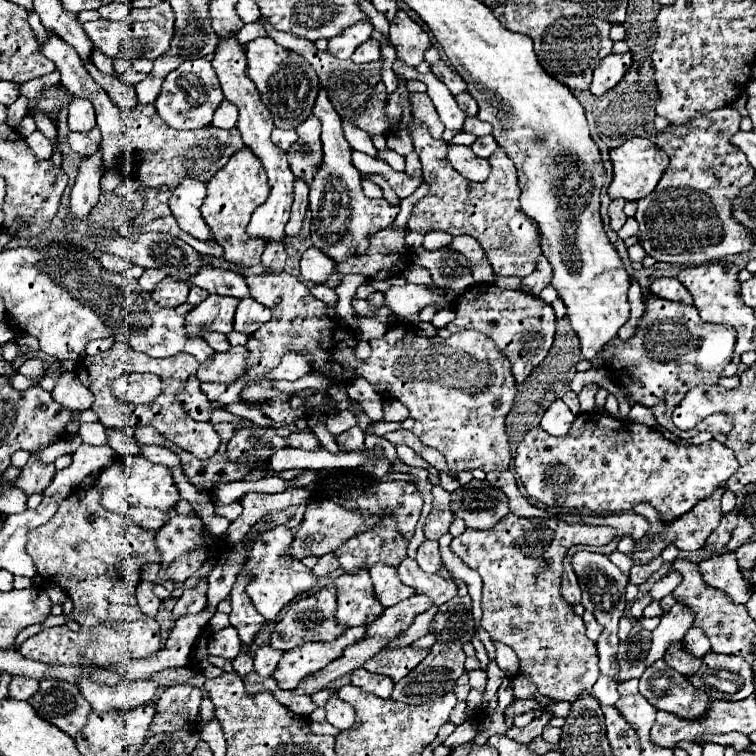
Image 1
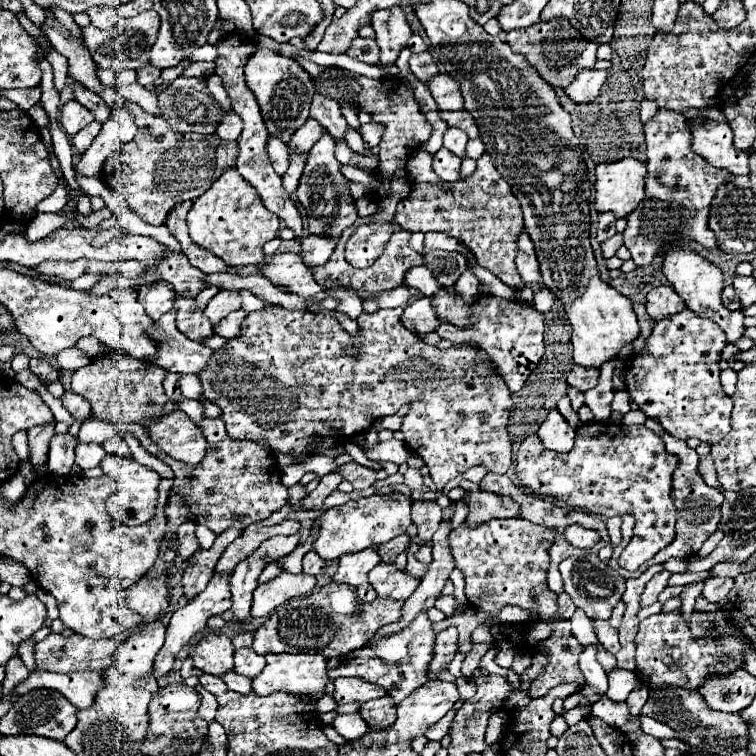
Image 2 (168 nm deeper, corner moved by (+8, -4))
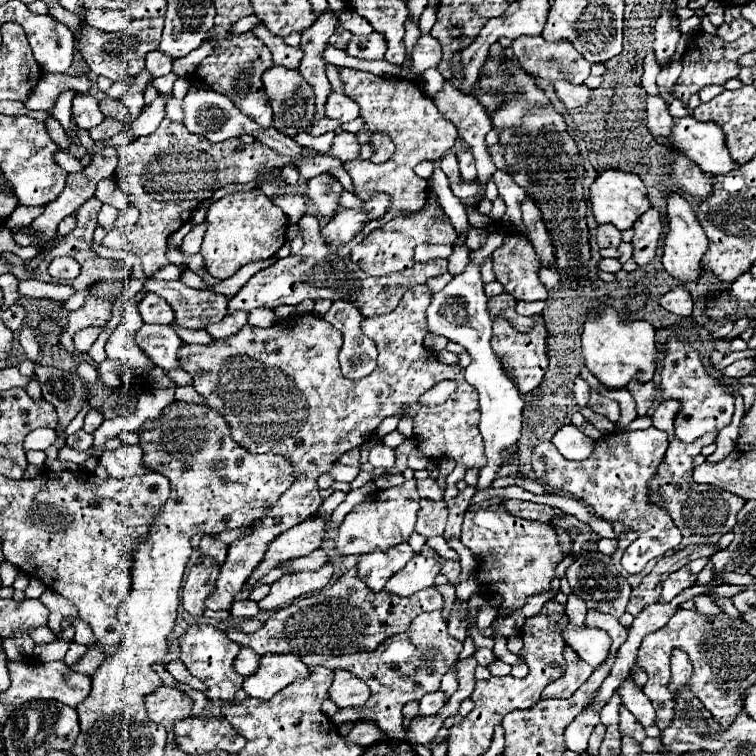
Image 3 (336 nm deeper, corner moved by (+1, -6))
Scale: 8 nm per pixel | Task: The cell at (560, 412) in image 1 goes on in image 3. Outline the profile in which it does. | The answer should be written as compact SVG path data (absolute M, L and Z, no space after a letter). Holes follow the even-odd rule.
M568 424L568 426L562 426L554 438L552 438L552 444L558 448L558 452L568 458L568 460L586 460L592 450L594 450L594 440L584 436L576 426Z

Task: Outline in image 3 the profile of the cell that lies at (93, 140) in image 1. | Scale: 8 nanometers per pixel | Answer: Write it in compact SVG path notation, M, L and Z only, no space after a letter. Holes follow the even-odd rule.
M104 118L102 124L98 124L96 128L90 130L90 136L92 136L92 140L106 140L106 138L116 136L122 128L124 128L124 124L118 122L116 118Z

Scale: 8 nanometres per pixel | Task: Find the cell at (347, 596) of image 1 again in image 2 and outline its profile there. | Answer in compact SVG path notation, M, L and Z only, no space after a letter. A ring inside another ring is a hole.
M367 548L357 554L343 554L339 558L339 568L337 568L333 580L345 582L347 586L351 586L355 590L359 602L369 604L377 598L377 594L367 580L367 572L371 568L375 568L379 562L381 560L379 560L379 554L375 548Z

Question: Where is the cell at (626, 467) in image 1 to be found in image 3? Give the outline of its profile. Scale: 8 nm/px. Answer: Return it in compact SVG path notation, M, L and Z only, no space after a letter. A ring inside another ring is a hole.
M650 426L648 430L604 434L596 442L594 454L590 454L590 458L582 462L564 460L564 456L550 442L542 442L532 454L532 468L536 480L548 490L570 494L576 500L592 506L596 516L634 528L634 532L638 532L638 540L624 552L622 566L626 572L638 574L650 560L660 558L670 550L676 550L682 542L682 534L674 526L666 510L648 502L648 484L652 474L656 474L656 468L662 462L666 448L666 432L656 430L654 426Z

